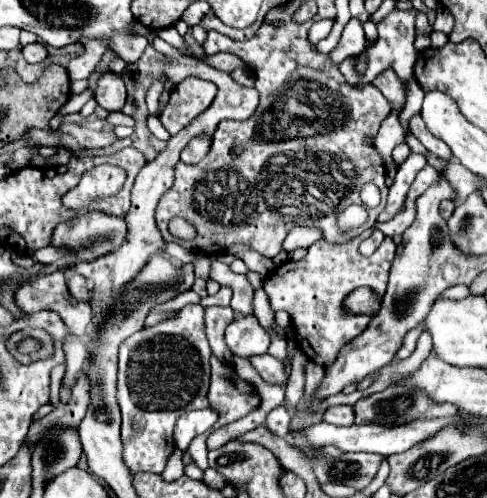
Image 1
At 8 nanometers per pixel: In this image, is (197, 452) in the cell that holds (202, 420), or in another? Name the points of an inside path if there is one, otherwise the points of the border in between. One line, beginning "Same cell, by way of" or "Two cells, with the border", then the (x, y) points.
Two cells, with the border (185, 452), (188, 449), (190, 442), (192, 442), (192, 440), (196, 436), (210, 432)

